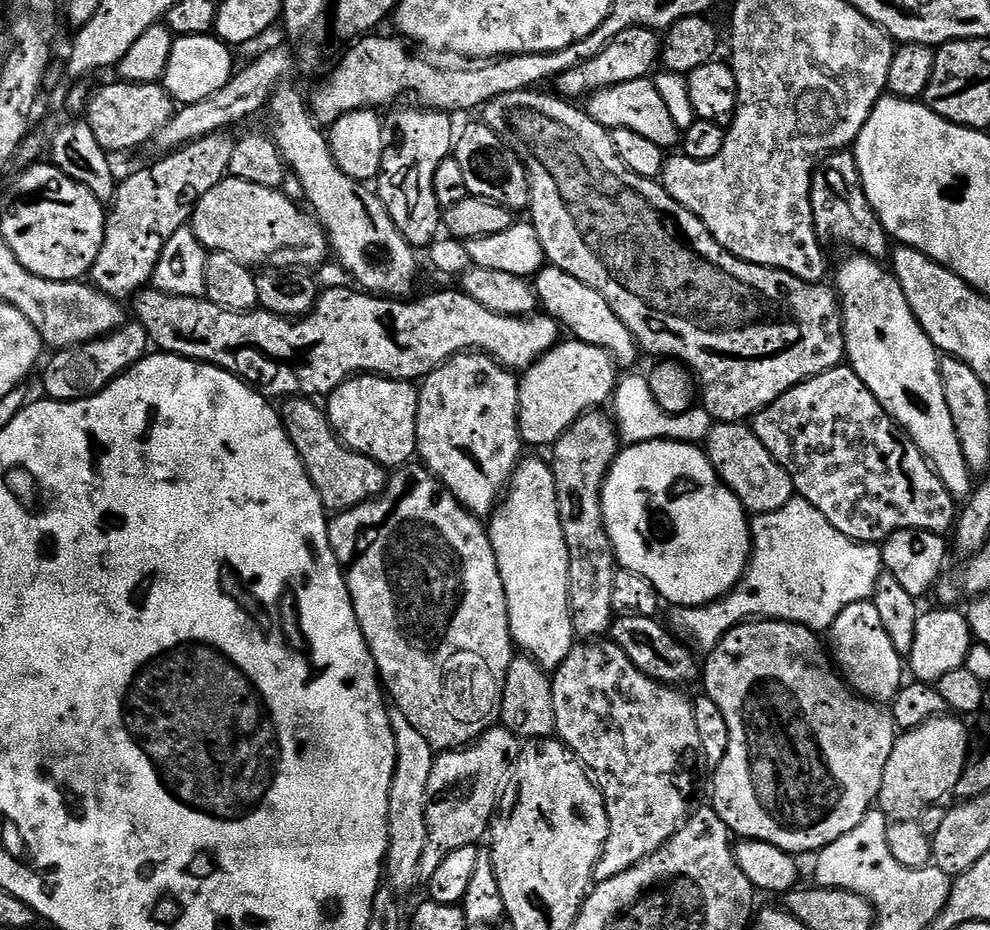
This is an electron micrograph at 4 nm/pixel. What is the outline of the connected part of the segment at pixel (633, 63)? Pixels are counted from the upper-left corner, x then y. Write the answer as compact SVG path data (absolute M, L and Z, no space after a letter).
M651 28L622 30L622 34L618 34L618 38L614 38L614 42L606 46L606 50L602 50L602 54L597 54L588 62L582 62L580 66L574 66L572 70L566 70L564 74L556 77L555 91L569 102L580 102L589 94L603 88L651 77L660 58L661 43L661 37Z

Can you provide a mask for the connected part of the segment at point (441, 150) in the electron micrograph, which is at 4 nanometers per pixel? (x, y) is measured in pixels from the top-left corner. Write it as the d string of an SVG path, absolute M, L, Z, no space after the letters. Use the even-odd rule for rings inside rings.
M412 106L397 122L400 145L385 147L380 175L378 195L394 226L406 238L406 242L417 250L427 249L436 243L442 232L442 209L434 194L434 173L444 160L454 152L453 117L447 112L437 112L423 106Z

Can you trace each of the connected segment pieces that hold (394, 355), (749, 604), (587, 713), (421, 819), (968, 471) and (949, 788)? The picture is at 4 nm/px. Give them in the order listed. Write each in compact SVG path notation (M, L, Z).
M149 286L134 297L135 319L144 327L149 341L159 351L184 356L188 360L199 360L202 364L213 364L234 374L245 384L251 384L268 398L327 398L338 386L361 374L416 382L432 373L439 364L446 363L451 356L473 350L491 356L503 368L523 370L546 355L562 339L561 325L547 314L494 314L494 310L486 310L486 306L474 302L474 298L467 296L463 290L432 292L421 300L412 300L385 298L352 288L328 288L325 292L323 289L308 315L292 319L263 310L231 312L207 298L175 296Z
M793 498L782 506L782 510L753 515L750 527L752 556L744 577L731 592L700 608L677 607L673 611L676 612L672 616L673 622L697 649L716 648L734 626L757 618L801 624L820 634L823 628L824 631L831 629L846 606L871 600L884 567L880 548L846 538L846 534L834 530L826 514L810 506L810 502Z
M597 638L591 642L573 643L570 654L551 673L552 693L554 694L554 722L556 723L555 735L564 741L568 749L579 758L594 777L594 783L599 788L600 793L604 796L604 805L608 811L608 837L604 843L604 849L600 855L600 861L596 863L596 869L592 875L596 884L606 882L642 862L650 854L657 852L663 844L678 831L680 825L688 819L693 811L694 803L692 799L696 796L696 767L701 767L704 751L702 750L702 738L698 738L698 726L694 726L694 714L692 713L692 700L684 697L683 691L667 684L660 684L657 680L652 680L622 650L618 645L613 644L611 639Z
M398 710L391 713L394 742L396 743L396 769L390 786L388 803L388 859L386 880L393 892L412 892L421 883L420 859L428 841L426 806L428 805L428 783L434 759L434 750L414 726Z
M871 256L849 257L837 270L834 283L844 313L847 363L922 450L938 478L942 478L942 486L952 496L967 498L972 495L974 473L962 454L962 442L958 442L954 418L950 418L950 406L946 406L946 394L942 394L941 353L914 318L914 310L910 310L910 302L906 302L906 294L902 294L902 286L891 271Z
M952 714L935 716L918 725L901 731L894 742L894 750L890 750L890 762L886 762L886 770L882 773L882 790L878 797L879 811L889 821L914 820L921 816L932 804L940 804L943 796L952 796L958 786L958 778L962 778L964 768L968 765L968 728L963 719Z

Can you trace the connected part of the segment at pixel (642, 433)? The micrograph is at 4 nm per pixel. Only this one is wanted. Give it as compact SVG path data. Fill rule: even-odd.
M647 375L628 376L619 381L610 401L611 407L616 407L614 419L625 445L645 444L651 440L678 440L681 442L704 442L712 430L713 418L702 406L692 408L681 416L671 416L654 402L654 394L650 394Z

